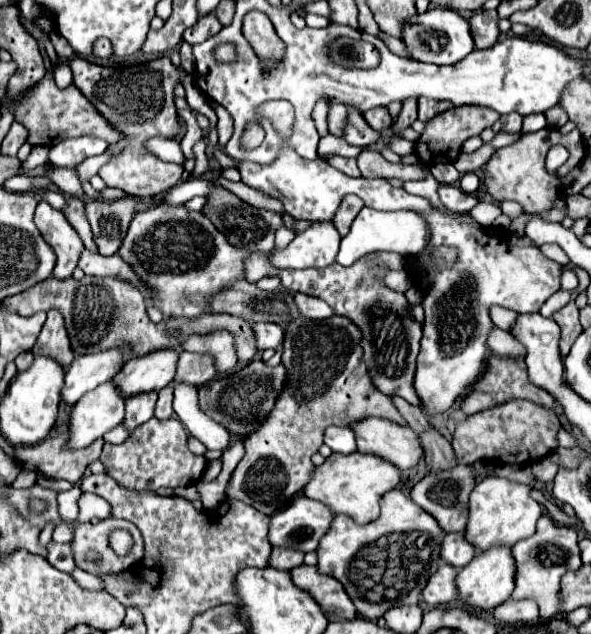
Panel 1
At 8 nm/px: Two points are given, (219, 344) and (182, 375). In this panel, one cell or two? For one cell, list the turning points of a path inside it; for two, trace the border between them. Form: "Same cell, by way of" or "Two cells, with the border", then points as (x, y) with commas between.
Two cells, with the border (181, 351), (185, 350), (200, 354), (210, 352), (211, 355), (214, 355), (219, 375)

